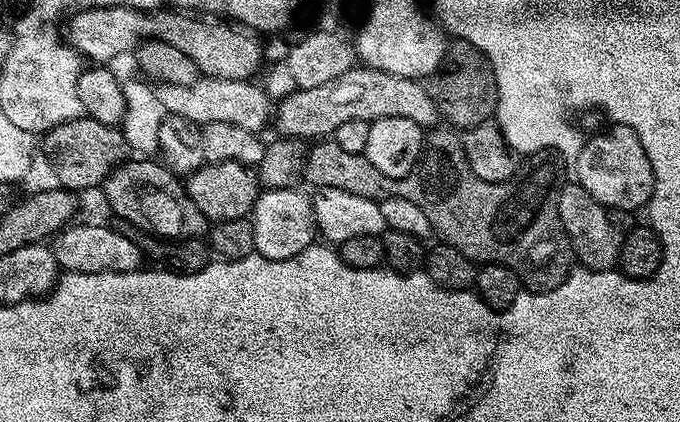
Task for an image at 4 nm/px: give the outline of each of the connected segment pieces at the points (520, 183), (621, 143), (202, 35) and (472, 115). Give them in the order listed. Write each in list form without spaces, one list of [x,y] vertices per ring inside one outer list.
[[[433,127],[425,135],[424,150],[420,153],[420,160],[414,166],[412,173],[401,180],[386,178],[386,174],[374,170],[374,166],[370,166],[370,162],[362,154],[350,154],[347,150],[342,150],[342,146],[338,146],[332,138],[321,139],[307,149],[304,158],[304,180],[312,183],[313,189],[346,190],[349,194],[358,194],[358,198],[370,198],[377,202],[391,196],[406,198],[414,202],[414,206],[422,206],[422,214],[430,218],[433,233],[437,237],[440,235],[439,239],[443,243],[466,254],[466,258],[470,258],[477,265],[501,264],[514,270],[525,285],[555,286],[566,279],[574,267],[574,257],[570,238],[558,214],[558,198],[566,183],[564,157],[559,152],[551,150],[531,153],[525,159],[528,161],[525,164],[523,161],[510,179],[506,182],[498,182],[499,187],[492,188],[491,185],[477,183],[475,176],[472,176],[468,170],[462,155],[461,137],[451,127],[440,127]]]
[[[612,124],[605,132],[600,132],[589,140],[587,137],[581,143],[574,168],[578,183],[609,210],[621,208],[624,212],[632,212],[635,208],[643,209],[656,188],[650,158],[646,150],[642,150],[638,134],[634,134],[634,130],[625,124]]]
[[[126,6],[88,8],[85,12],[75,13],[67,21],[66,40],[81,57],[96,66],[108,66],[113,63],[111,60],[115,56],[135,53],[146,40],[161,40],[166,42],[166,46],[182,50],[182,54],[186,54],[186,58],[190,58],[190,62],[194,62],[204,76],[248,80],[255,77],[252,75],[260,64],[261,37],[257,33],[232,22],[209,22],[199,15],[173,10],[168,6],[161,6],[151,12]]]
[[[456,40],[449,47],[444,54],[444,61],[440,63],[440,69],[427,77],[426,87],[441,117],[453,129],[467,130],[479,124],[487,124],[495,117],[498,90],[492,63],[486,54],[482,54],[482,50],[465,40]]]

